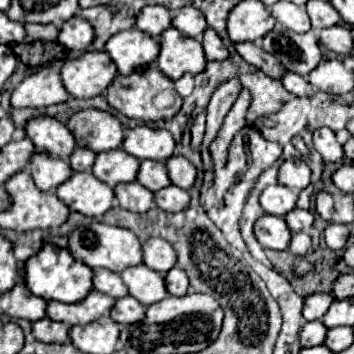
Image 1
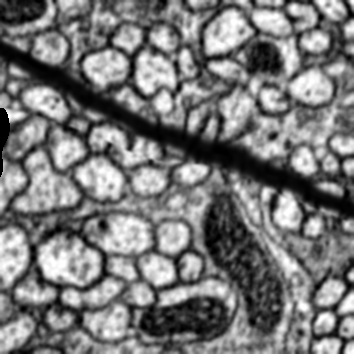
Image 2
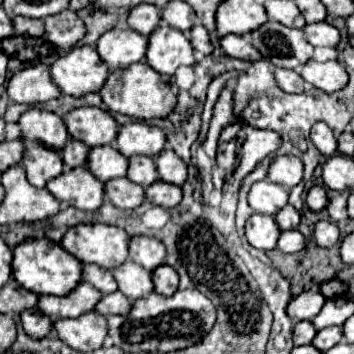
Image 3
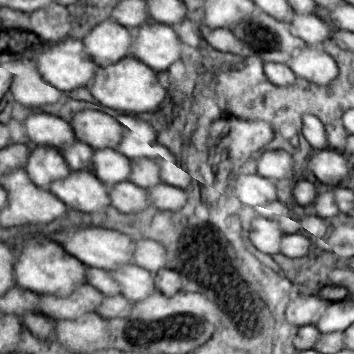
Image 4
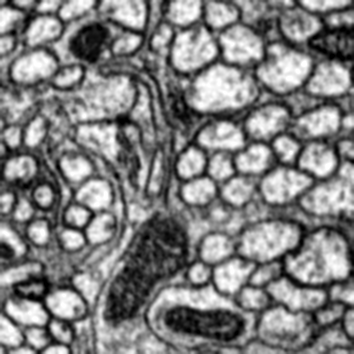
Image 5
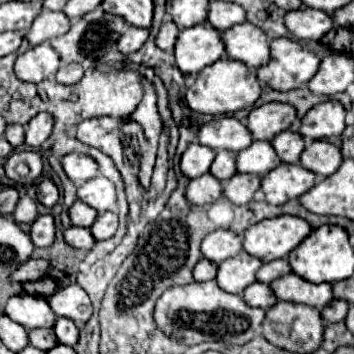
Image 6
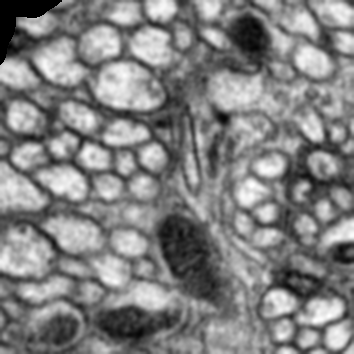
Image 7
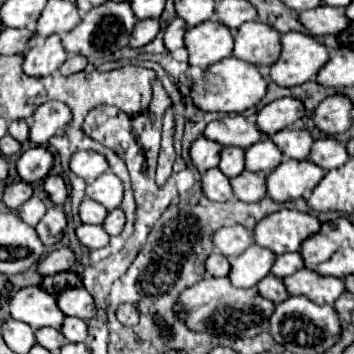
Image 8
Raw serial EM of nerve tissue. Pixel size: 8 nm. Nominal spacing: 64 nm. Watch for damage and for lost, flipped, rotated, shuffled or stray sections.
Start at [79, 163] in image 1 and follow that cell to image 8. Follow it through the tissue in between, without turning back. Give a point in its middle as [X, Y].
[295, 144]

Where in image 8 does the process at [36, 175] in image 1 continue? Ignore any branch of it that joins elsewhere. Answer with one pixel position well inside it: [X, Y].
[327, 153]

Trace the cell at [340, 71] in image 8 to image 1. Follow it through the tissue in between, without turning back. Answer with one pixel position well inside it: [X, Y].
[44, 89]

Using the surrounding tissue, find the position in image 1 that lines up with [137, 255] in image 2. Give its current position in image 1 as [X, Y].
[120, 267]

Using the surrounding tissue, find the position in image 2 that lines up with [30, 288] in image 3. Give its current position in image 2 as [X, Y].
[47, 278]

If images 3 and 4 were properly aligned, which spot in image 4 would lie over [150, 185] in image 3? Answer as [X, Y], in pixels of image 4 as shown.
[158, 190]

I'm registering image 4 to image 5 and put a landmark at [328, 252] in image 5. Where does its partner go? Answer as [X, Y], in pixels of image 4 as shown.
[33, 257]

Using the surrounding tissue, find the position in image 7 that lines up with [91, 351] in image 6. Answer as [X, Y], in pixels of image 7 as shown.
[262, 351]

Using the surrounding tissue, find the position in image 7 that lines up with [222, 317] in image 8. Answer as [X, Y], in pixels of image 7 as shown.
[131, 317]

